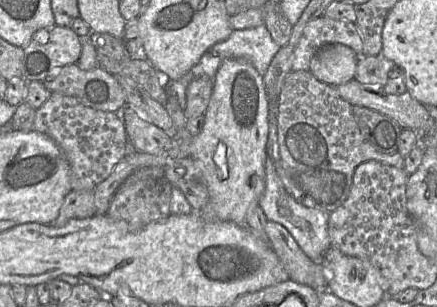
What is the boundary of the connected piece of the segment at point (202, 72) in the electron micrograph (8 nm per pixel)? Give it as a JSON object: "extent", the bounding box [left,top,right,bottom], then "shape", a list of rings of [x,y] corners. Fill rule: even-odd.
{"extent":[166,24,279,109],"shape":[[[265,24],[250,29],[233,30],[230,36],[221,42],[210,47],[200,58],[199,62],[192,67],[179,80],[168,81],[166,91],[169,95],[175,96],[179,105],[184,109],[186,105],[186,89],[188,85],[197,78],[209,77],[213,79],[223,61],[228,59],[243,59],[248,61],[261,75],[264,76],[273,57],[279,51],[278,46],[272,39]]]}

